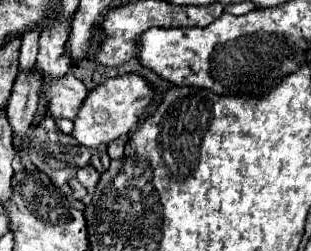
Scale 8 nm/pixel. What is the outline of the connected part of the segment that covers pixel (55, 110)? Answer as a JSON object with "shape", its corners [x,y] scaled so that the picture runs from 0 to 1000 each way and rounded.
{"shape":[[[215,287],[215,303],[196,303],[196,319],[145,319],[145,398],[158,398],[151,446],[170,470],[235,478],[280,367],[286,359],[273,351],[273,335],[228,287]]]}

